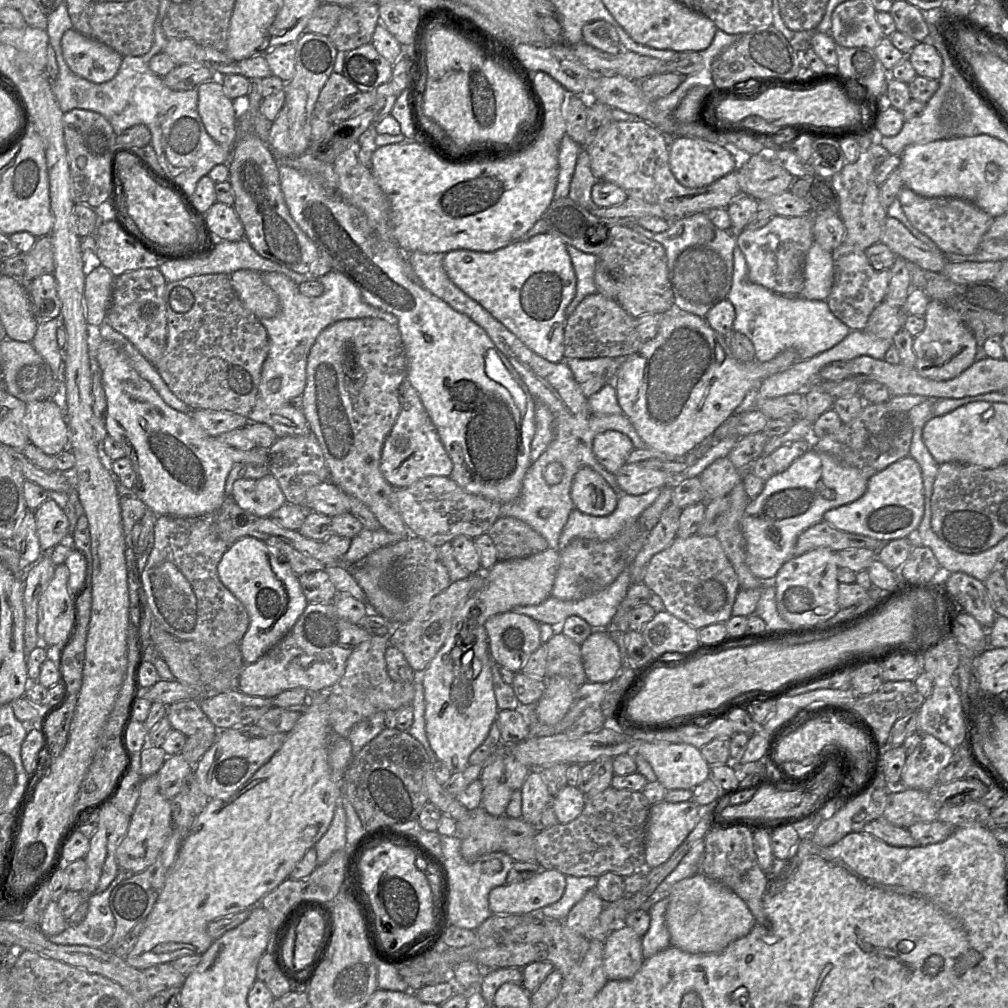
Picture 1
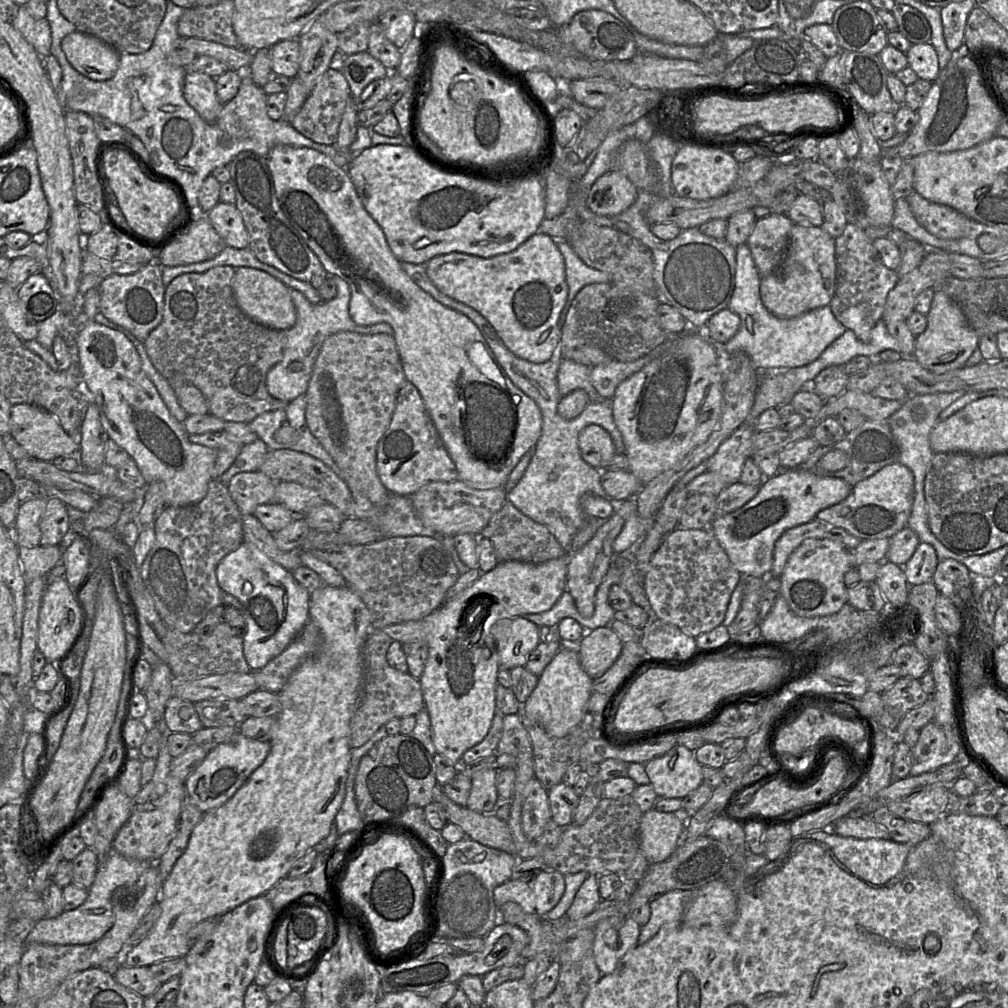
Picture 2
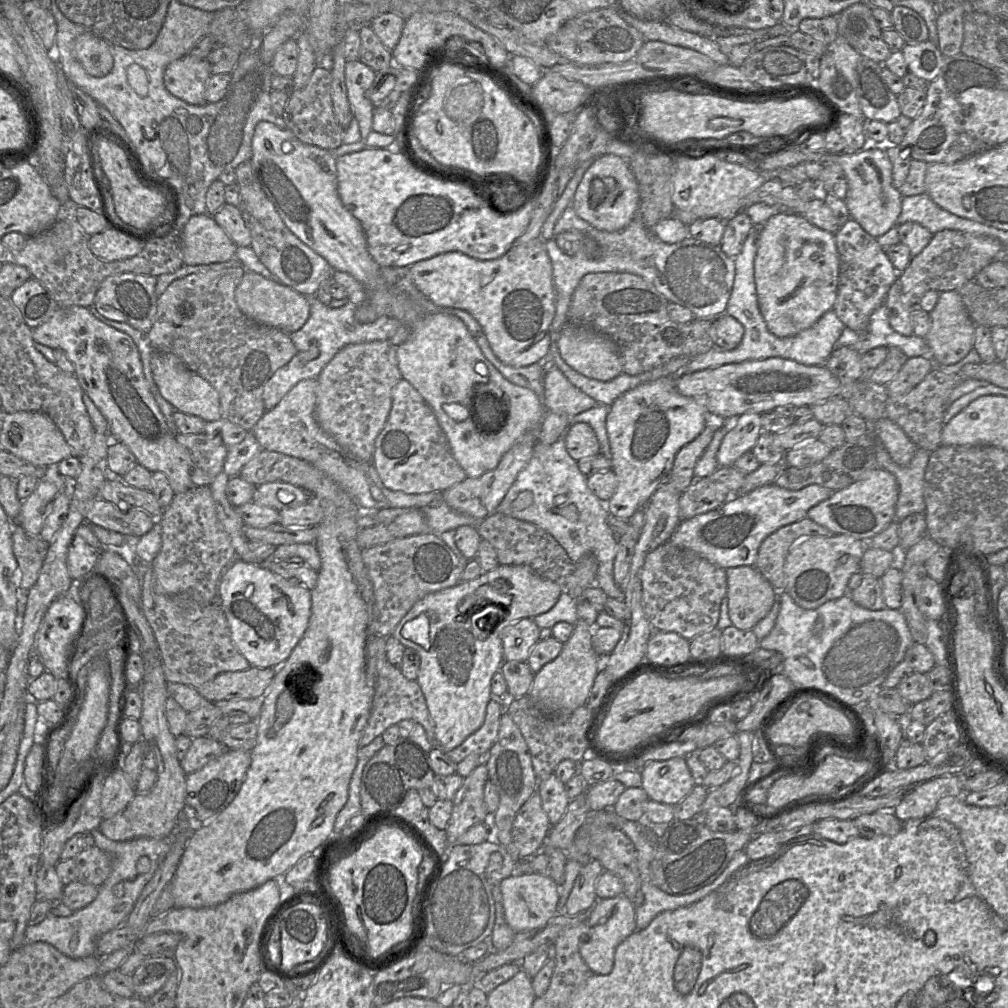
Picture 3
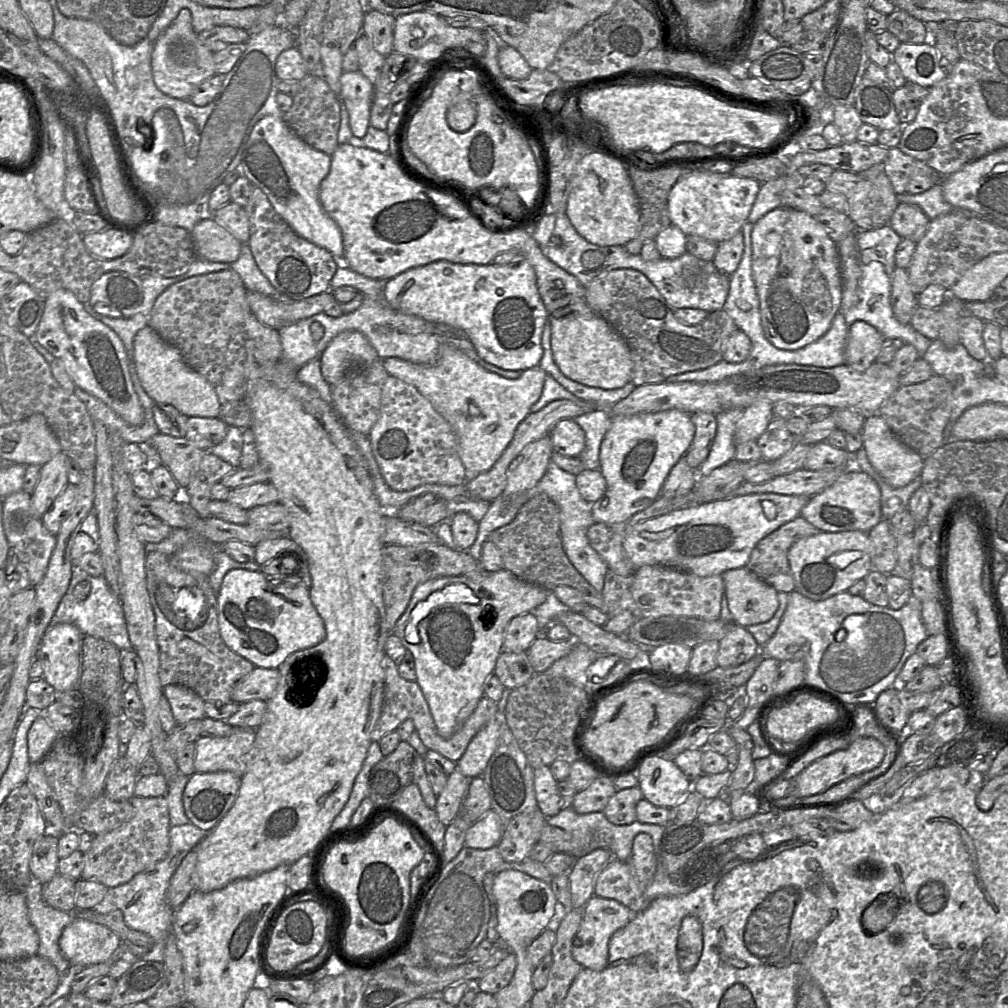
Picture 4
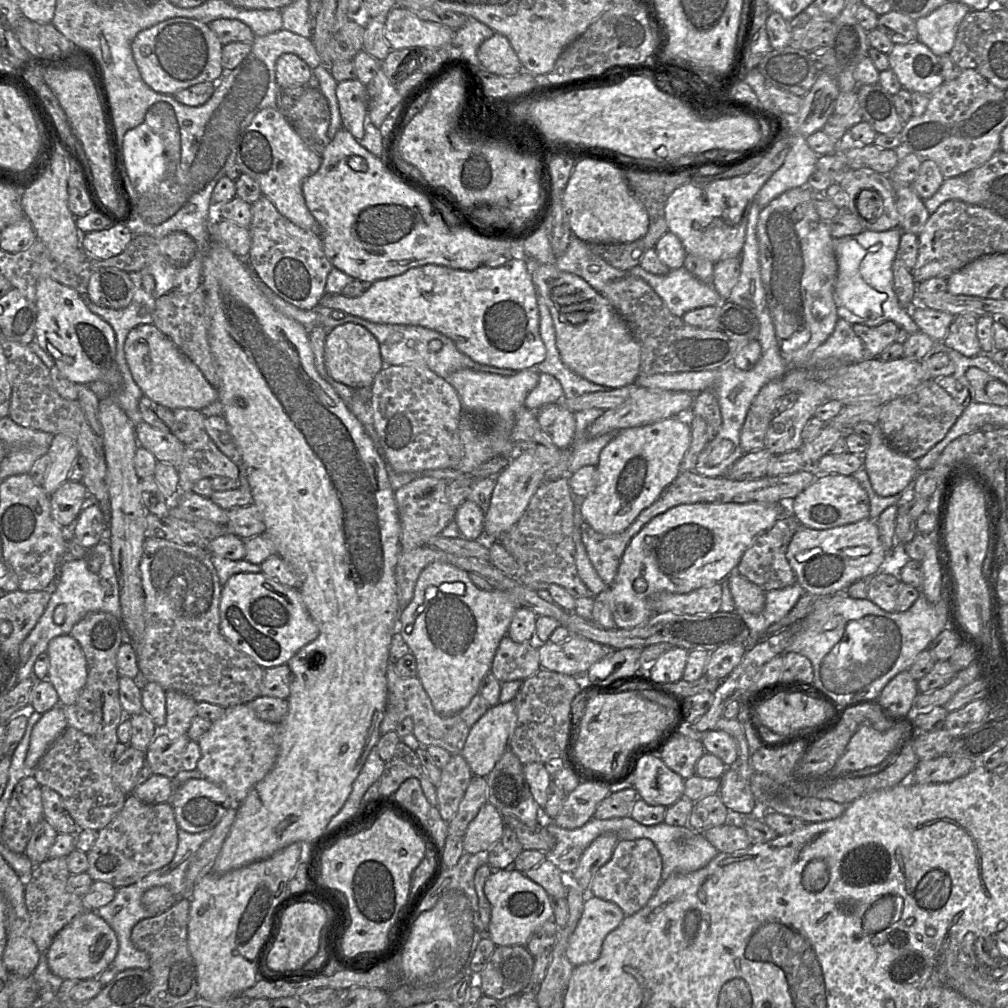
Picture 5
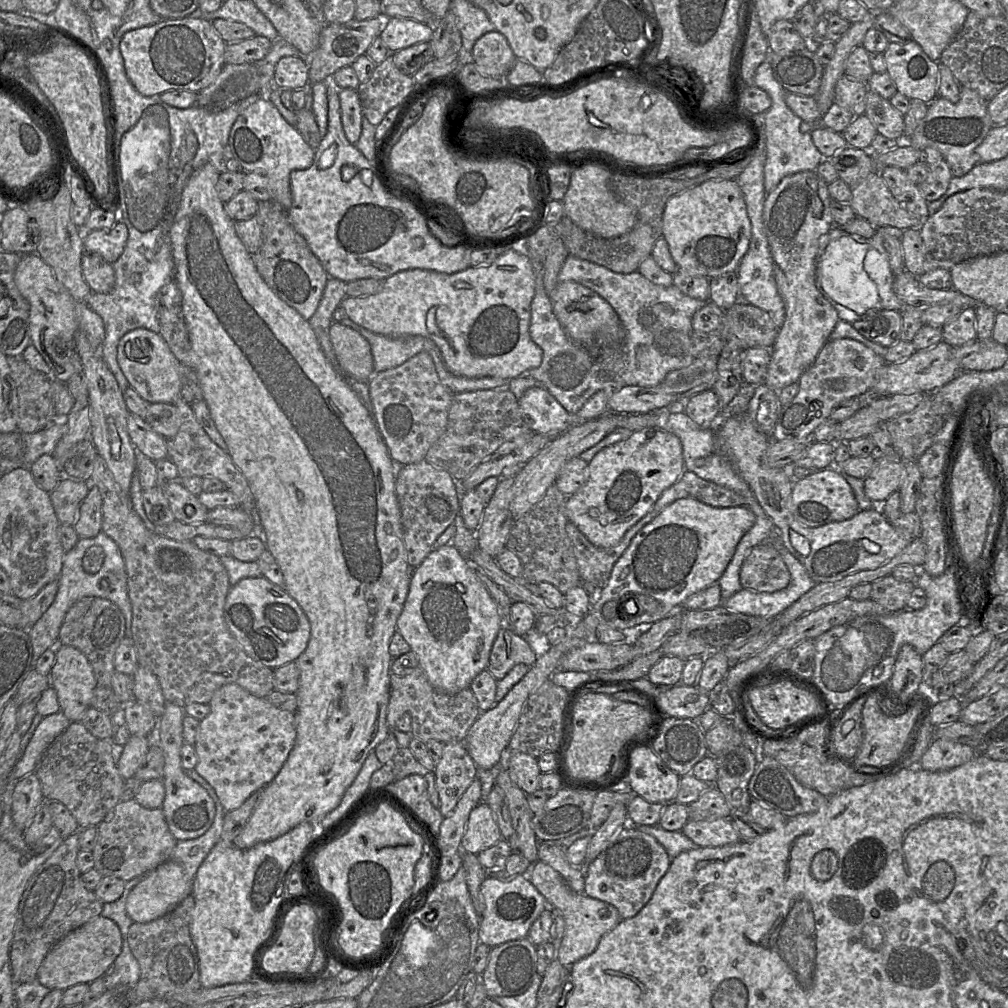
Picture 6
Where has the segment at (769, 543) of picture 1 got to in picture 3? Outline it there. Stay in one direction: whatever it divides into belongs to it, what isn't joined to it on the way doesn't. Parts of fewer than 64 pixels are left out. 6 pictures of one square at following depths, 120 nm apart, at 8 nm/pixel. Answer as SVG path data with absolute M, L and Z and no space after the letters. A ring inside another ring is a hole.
M774 483L766 484L746 494L732 495L720 507L712 511L696 515L687 520L681 520L669 541L676 546L694 551L710 563L723 569L739 566L755 566L759 547L765 538L783 526L806 518L810 508L828 499L834 492L818 484L811 484L797 491L781 488ZM741 548L748 550L746 557L741 556Z

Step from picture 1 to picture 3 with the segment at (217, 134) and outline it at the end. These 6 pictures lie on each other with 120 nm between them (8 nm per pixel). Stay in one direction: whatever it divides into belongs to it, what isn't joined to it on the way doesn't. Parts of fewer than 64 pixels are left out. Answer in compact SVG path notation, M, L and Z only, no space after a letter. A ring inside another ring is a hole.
M190 54L172 61L164 72L166 89L177 98L192 104L206 104L206 83L212 73L205 59Z

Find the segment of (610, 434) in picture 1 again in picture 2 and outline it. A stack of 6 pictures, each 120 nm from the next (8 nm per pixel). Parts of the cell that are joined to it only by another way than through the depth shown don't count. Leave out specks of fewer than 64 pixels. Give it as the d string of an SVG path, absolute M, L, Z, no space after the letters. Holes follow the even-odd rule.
M588 425L578 435L581 457L590 466L606 470L615 456L615 447L610 434L598 425Z

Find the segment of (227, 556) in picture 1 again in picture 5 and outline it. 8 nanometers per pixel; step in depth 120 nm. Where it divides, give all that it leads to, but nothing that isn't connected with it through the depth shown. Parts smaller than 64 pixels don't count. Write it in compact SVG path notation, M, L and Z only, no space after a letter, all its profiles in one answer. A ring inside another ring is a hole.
M258 572L234 574L222 587L220 632L233 648L265 669L287 664L302 647L318 637L319 628L307 612L298 589L282 585L263 572Z

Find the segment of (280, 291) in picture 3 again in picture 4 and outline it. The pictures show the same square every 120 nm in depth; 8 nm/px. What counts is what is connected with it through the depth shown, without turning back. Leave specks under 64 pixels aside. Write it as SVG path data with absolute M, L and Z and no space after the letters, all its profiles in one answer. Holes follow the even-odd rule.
M254 291L246 292L246 300L254 317L261 324L280 330L309 318L338 303L330 291L305 298L281 302Z

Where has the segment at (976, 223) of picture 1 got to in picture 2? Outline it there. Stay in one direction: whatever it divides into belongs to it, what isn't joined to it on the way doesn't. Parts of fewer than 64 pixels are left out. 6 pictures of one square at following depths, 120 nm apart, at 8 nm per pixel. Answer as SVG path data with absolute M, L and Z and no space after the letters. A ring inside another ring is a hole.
M915 190L905 199L917 222L938 238L964 237L970 231L970 221L975 221L949 206L927 200Z

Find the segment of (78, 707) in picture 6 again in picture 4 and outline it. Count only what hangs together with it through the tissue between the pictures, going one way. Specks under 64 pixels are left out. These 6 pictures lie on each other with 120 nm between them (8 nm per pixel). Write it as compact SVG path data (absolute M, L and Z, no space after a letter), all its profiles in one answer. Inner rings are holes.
M59 623L49 625L42 637L37 658L42 665L43 679L56 692L78 687L83 636L76 626Z

